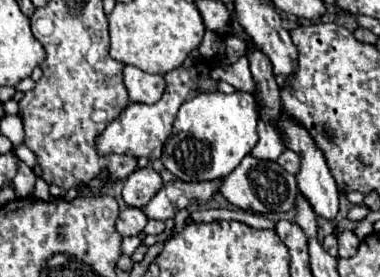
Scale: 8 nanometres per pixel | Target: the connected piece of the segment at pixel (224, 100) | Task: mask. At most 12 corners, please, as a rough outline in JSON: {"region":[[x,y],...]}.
{"region":[[247,92],[181,104],[161,160],[185,182],[225,178],[255,146]]}

